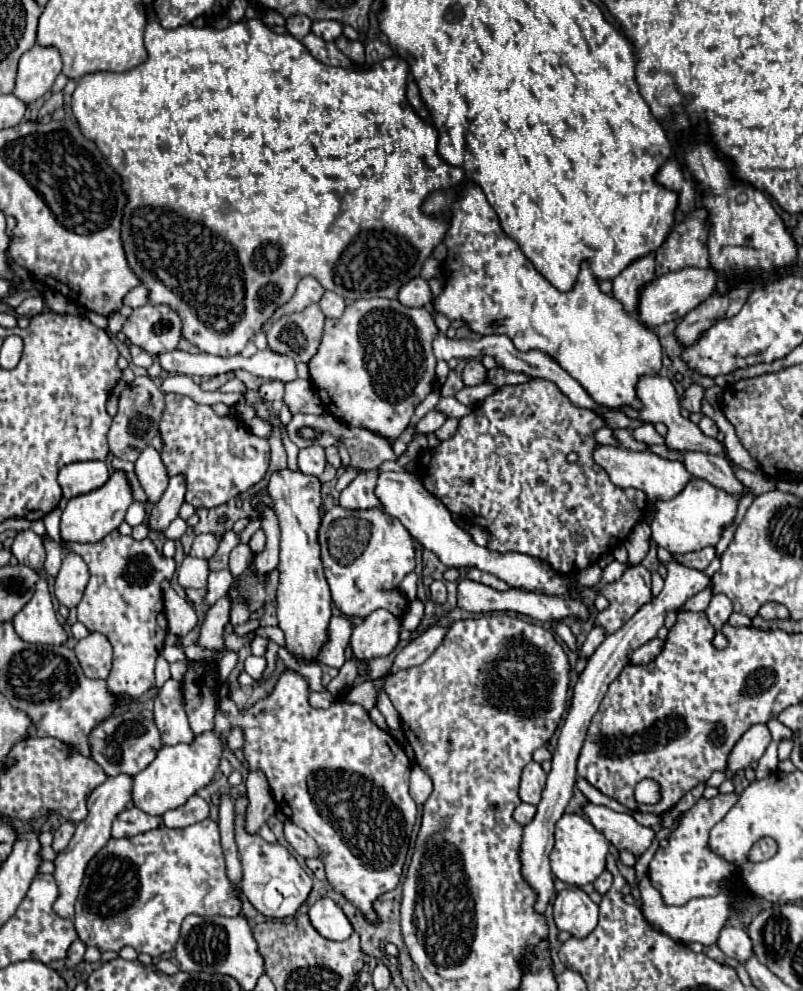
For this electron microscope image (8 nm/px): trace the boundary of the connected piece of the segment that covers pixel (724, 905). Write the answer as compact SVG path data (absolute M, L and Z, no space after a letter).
M644 877L640 881L640 899L642 899L642 915L644 921L654 929L660 931L668 937L672 937L678 943L702 943L702 945L712 945L716 943L724 923L728 921L728 917L734 915L732 909L732 893L730 891L722 891L714 897L698 897L698 899L690 899L686 905L666 905L662 901L662 895L658 893L658 889L652 887L650 879Z

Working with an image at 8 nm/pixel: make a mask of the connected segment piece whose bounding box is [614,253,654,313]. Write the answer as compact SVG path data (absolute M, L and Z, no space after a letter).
M654 253L632 261L616 279L614 279L614 297L624 305L628 313L636 313L640 287L654 279Z

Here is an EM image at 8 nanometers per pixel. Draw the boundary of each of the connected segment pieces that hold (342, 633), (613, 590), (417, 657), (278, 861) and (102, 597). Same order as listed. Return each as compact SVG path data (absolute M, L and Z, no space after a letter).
M342 615L332 617L330 625L328 625L328 641L322 647L322 651L318 653L316 661L340 669L344 665L344 661L346 661L346 649L348 649L350 635L352 635L350 621L346 617L342 617Z
M642 565L630 567L618 581L604 585L602 595L610 601L610 607L598 613L596 625L602 625L610 635L618 631L642 605L652 601L650 571Z
M432 627L426 633L414 637L394 659L392 667L388 669L388 673L396 673L408 667L416 667L422 665L434 651L436 647L442 643L442 637L446 633L446 627Z
M246 795L236 797L236 845L242 861L244 881L242 881L242 893L246 899L266 917L284 919L298 911L298 907L306 901L312 879L306 875L306 871L298 865L294 855L280 843L268 843L258 833L246 833L244 829L244 817L246 817Z
M118 531L94 545L66 545L66 549L82 555L90 569L90 581L76 607L78 621L90 631L106 635L114 647L114 667L108 675L108 687L120 699L136 699L154 685L154 663L168 631L162 581L172 579L176 561L160 555L148 537L136 541Z

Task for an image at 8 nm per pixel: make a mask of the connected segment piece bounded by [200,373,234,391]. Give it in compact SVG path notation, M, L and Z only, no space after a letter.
M224 373L224 375L216 375L216 377L212 377L212 379L208 379L208 381L204 381L200 387L204 389L204 391L218 391L218 387L224 383L224 381L228 381L228 379L232 379L234 377L234 373Z

